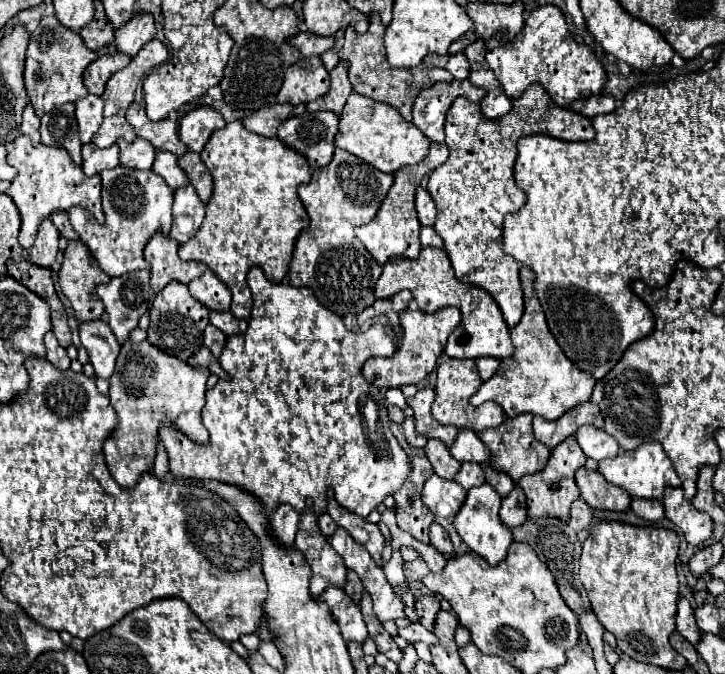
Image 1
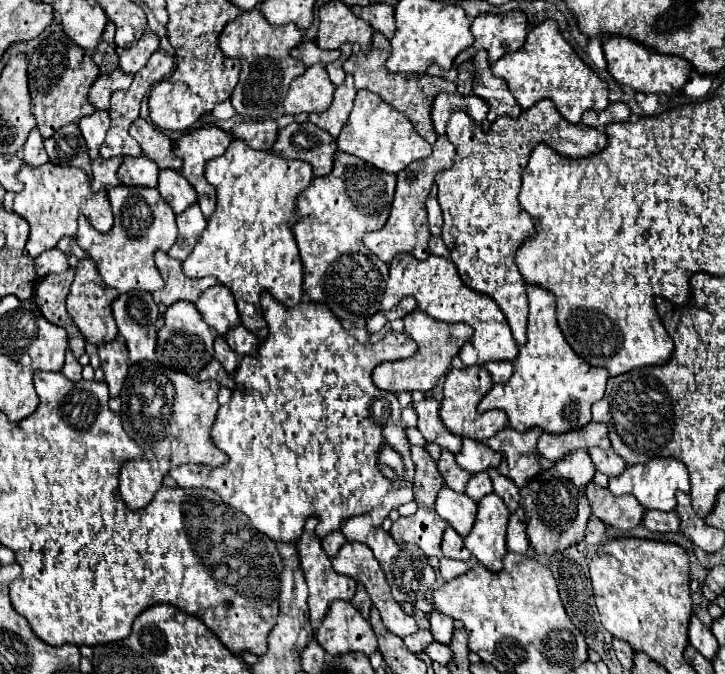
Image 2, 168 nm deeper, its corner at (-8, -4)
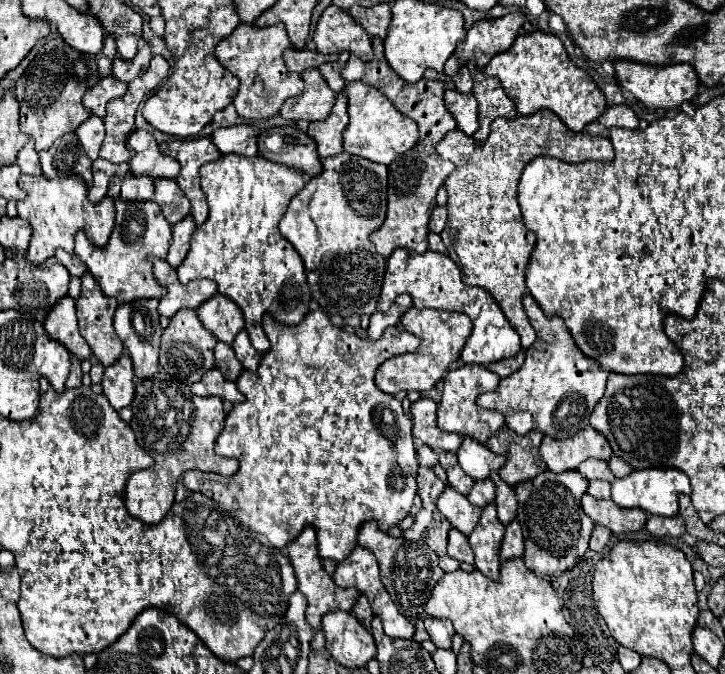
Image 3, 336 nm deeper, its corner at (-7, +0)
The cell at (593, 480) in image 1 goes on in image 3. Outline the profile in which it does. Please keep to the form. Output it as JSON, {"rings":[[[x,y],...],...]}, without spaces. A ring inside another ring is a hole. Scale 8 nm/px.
{"rings":[[[589,494],[581,498],[581,506],[595,524],[609,528],[613,534],[637,532],[647,522],[647,512],[641,512],[639,508],[633,508],[633,512],[625,512],[625,508],[617,508],[613,500],[597,500]]]}

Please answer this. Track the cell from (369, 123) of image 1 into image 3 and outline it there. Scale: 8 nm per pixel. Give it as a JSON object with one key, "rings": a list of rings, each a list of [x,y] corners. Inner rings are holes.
{"rings":[[[347,82],[343,88],[347,96],[347,112],[349,112],[349,124],[343,132],[345,152],[367,158],[371,162],[379,164],[391,164],[397,156],[405,154],[413,144],[419,140],[417,124],[401,114],[377,88],[367,86],[363,82]]]}

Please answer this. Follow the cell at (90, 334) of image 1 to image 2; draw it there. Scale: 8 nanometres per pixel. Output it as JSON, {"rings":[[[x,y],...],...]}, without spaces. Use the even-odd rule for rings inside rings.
{"rings":[[[118,338],[106,344],[98,344],[98,356],[102,362],[102,370],[104,370],[104,380],[108,382],[110,388],[110,396],[118,396],[126,372],[128,372],[128,352],[126,352],[126,344],[120,342]]]}

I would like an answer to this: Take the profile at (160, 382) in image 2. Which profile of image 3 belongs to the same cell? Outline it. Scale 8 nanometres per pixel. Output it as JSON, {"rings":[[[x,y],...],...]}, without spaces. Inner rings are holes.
{"rings":[[[159,372],[153,380],[143,380],[137,384],[137,394],[131,404],[133,420],[131,430],[137,436],[141,448],[151,452],[155,466],[149,470],[135,472],[127,482],[125,506],[131,516],[145,524],[161,522],[175,502],[175,486],[185,470],[215,472],[221,476],[233,476],[239,462],[233,458],[221,458],[215,454],[213,444],[225,428],[223,402],[217,396],[201,398],[189,392],[189,386],[177,384],[165,372]]]}

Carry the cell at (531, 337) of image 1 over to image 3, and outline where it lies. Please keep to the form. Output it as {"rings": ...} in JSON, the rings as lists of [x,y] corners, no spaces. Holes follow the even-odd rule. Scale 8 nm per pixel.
{"rings":[[[531,294],[523,296],[523,306],[537,332],[537,340],[525,352],[523,366],[515,374],[503,378],[497,390],[481,394],[477,406],[501,412],[507,426],[519,436],[525,436],[529,430],[539,430],[545,436],[567,440],[589,426],[589,416],[605,394],[609,374],[597,368],[597,362],[577,348],[561,318],[547,318],[543,314]]]}

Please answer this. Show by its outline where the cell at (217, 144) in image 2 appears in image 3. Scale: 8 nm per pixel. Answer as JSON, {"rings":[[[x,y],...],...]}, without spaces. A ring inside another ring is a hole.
{"rings":[[[189,138],[189,140],[169,140],[163,146],[165,154],[173,156],[181,164],[181,174],[177,178],[179,188],[191,202],[191,216],[197,226],[207,220],[209,208],[205,194],[199,186],[199,168],[205,162],[215,162],[221,154],[213,148],[211,138]]]}

